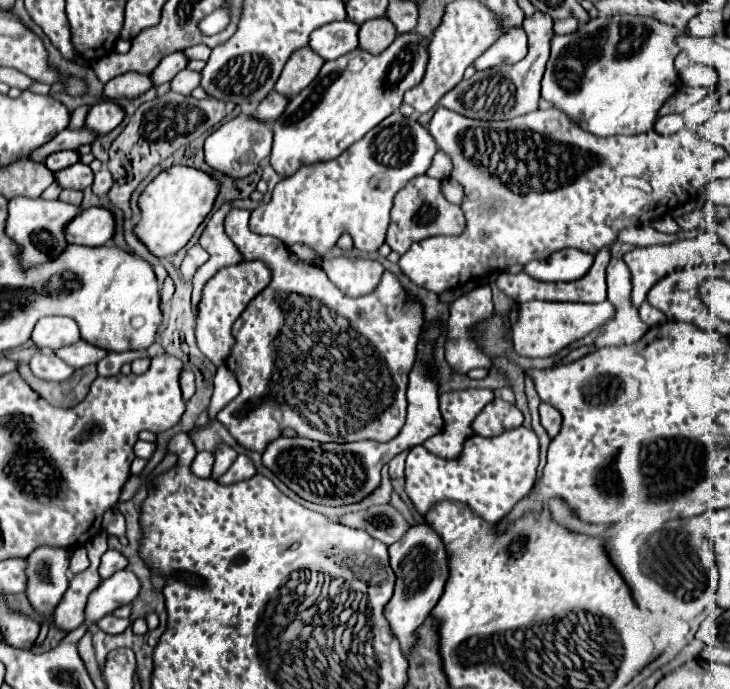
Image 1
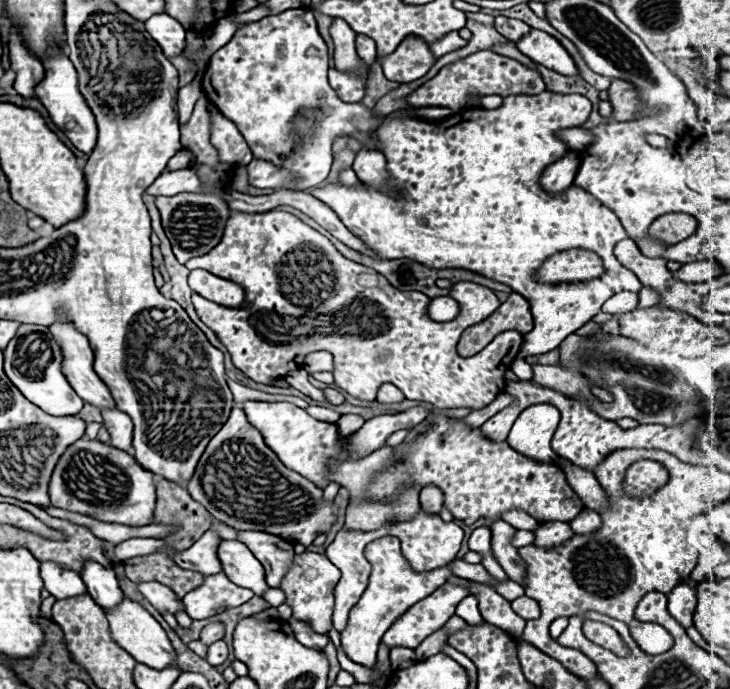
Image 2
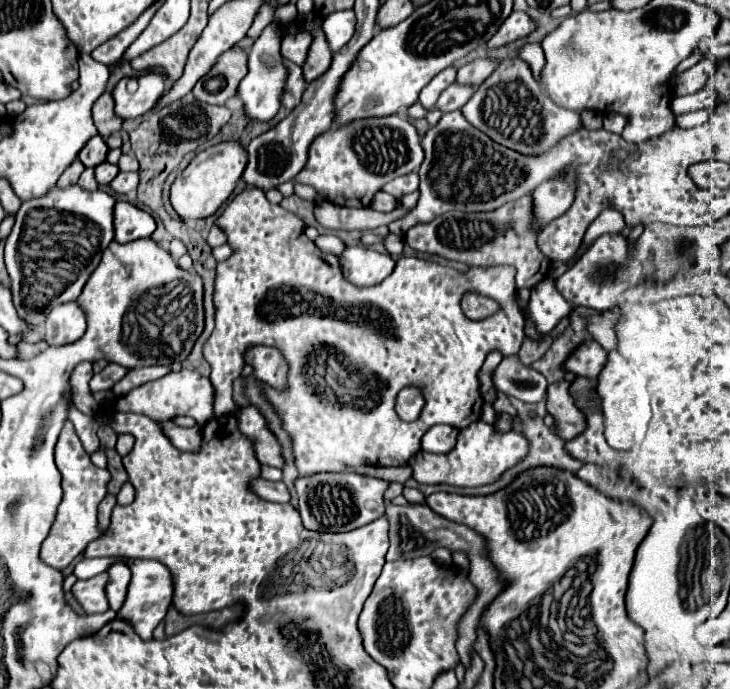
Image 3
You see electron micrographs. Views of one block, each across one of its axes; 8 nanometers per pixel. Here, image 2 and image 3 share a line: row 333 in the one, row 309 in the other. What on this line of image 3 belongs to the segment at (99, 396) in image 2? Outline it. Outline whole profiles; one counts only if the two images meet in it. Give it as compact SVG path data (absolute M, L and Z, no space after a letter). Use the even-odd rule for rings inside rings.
M68 302L50 310L44 328L44 340L50 346L64 346L82 338L82 334L86 332L86 320L82 310L74 302Z

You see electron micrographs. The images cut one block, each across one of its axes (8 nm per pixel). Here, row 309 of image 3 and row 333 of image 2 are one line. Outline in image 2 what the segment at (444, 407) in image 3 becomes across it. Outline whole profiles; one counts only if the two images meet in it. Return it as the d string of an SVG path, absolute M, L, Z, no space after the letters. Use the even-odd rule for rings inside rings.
M282 210L230 214L220 244L202 258L190 258L186 266L190 270L204 268L220 278L240 284L246 290L246 300L236 310L218 306L198 294L192 294L192 304L200 320L214 330L218 340L228 348L234 366L260 384L272 384L272 380L288 376L288 372L302 366L302 356L326 350L334 356L336 386L360 400L376 400L378 388L392 382L408 400L430 402L436 408L476 410L488 406L500 392L504 392L504 372L510 368L510 362L516 358L522 344L520 332L506 330L480 350L480 354L460 358L456 344L464 328L486 320L500 306L490 288L474 282L458 282L450 292L450 296L460 304L458 318L452 322L434 322L428 316L430 298L426 294L394 288L382 274L344 258L326 236L304 224L294 214Z

